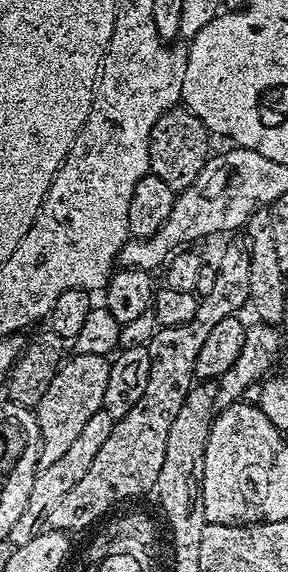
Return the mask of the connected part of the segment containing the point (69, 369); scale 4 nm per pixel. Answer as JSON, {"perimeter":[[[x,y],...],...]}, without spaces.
{"perimeter":[[[75,354],[60,364],[53,382],[49,382],[41,402],[33,410],[41,437],[40,465],[52,464],[69,451],[69,445],[81,434],[85,422],[103,411],[105,385],[109,383],[111,360],[97,354]]]}

